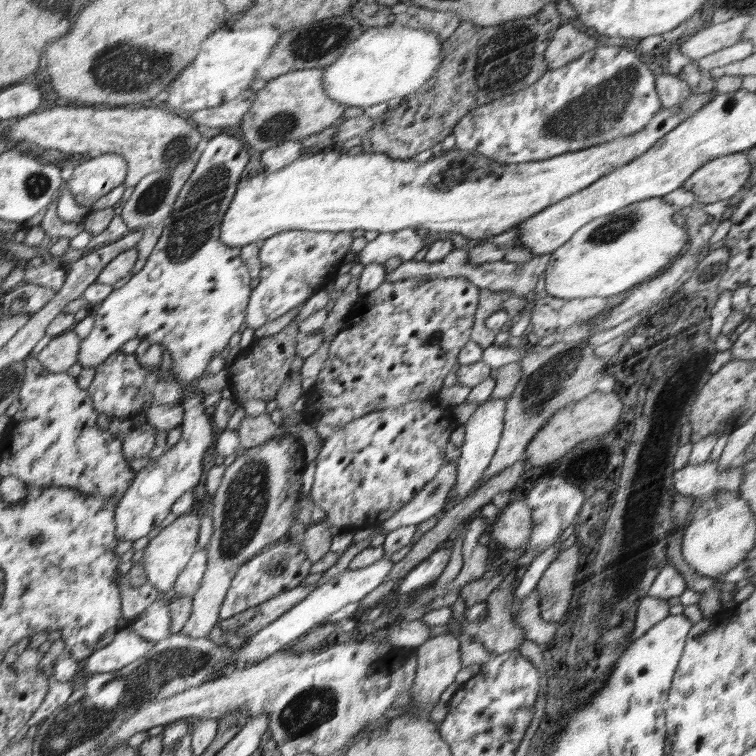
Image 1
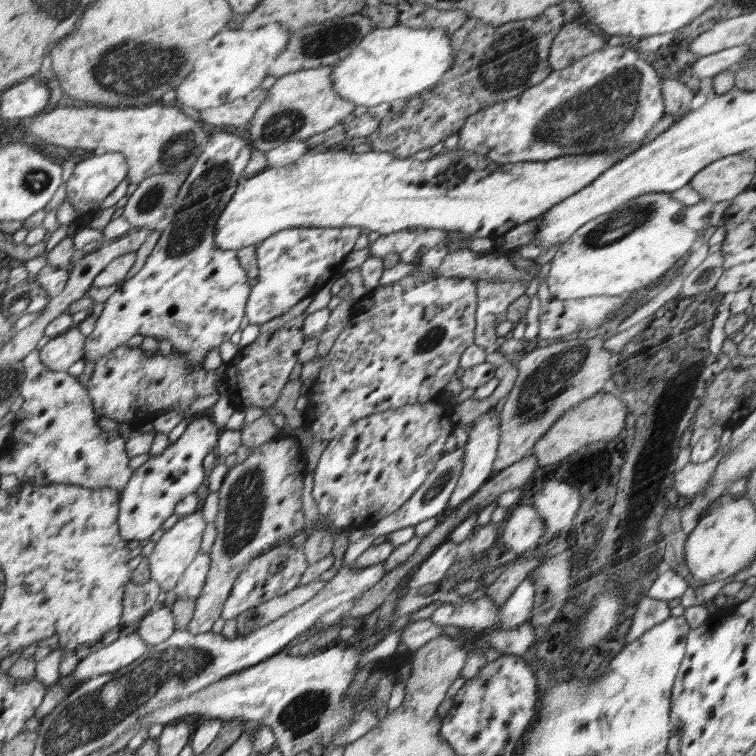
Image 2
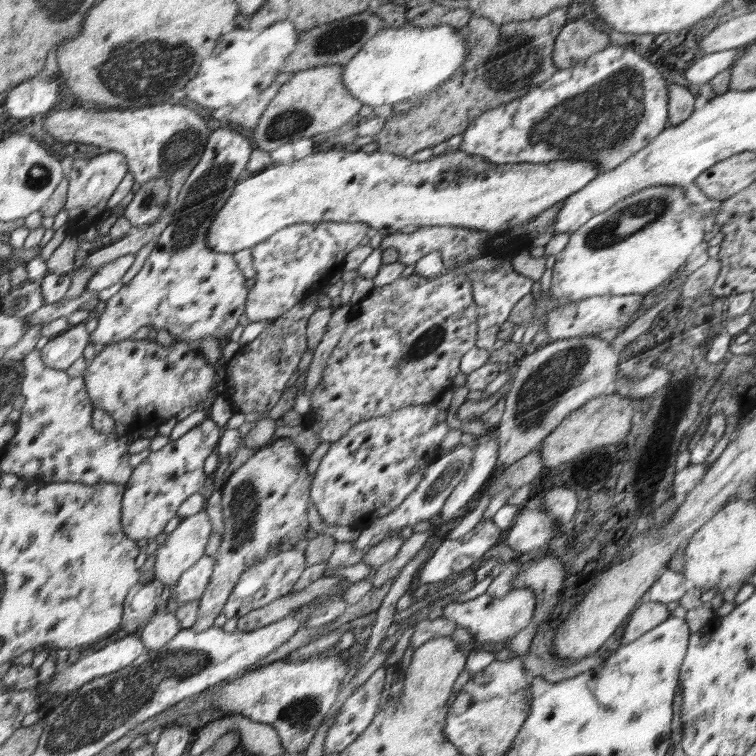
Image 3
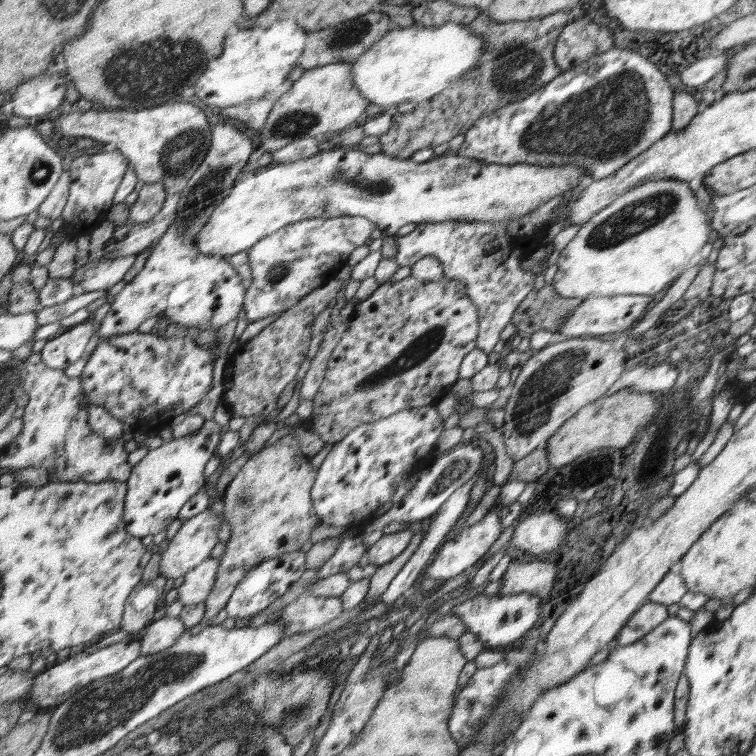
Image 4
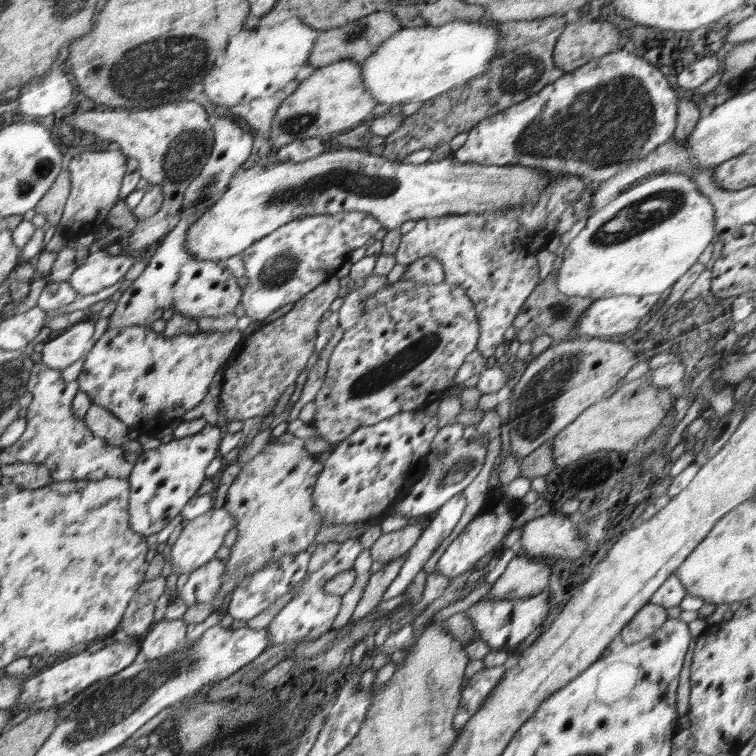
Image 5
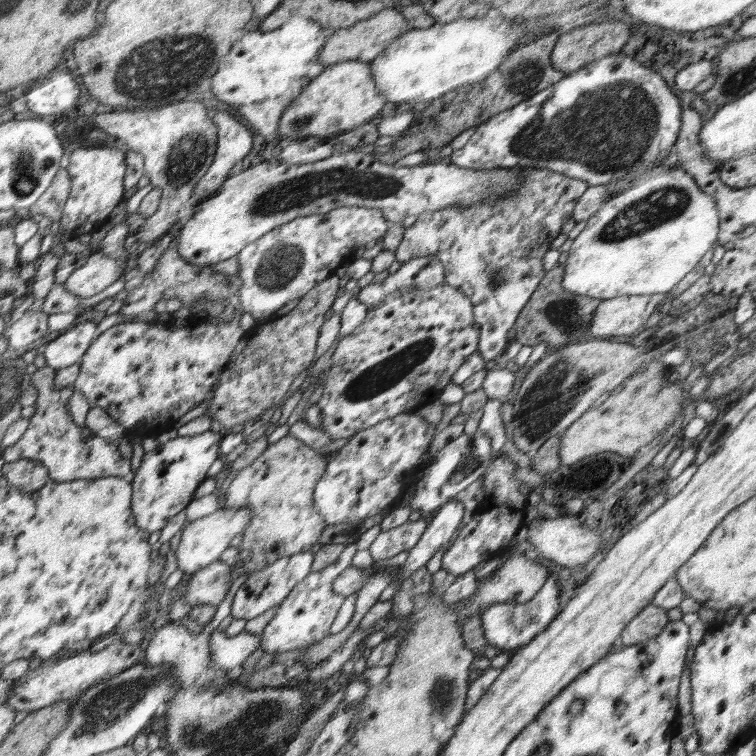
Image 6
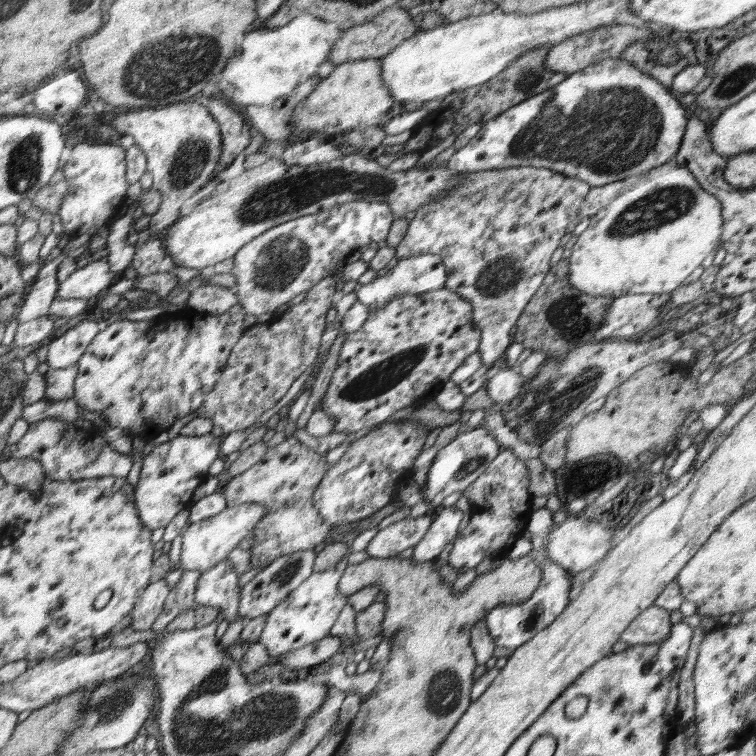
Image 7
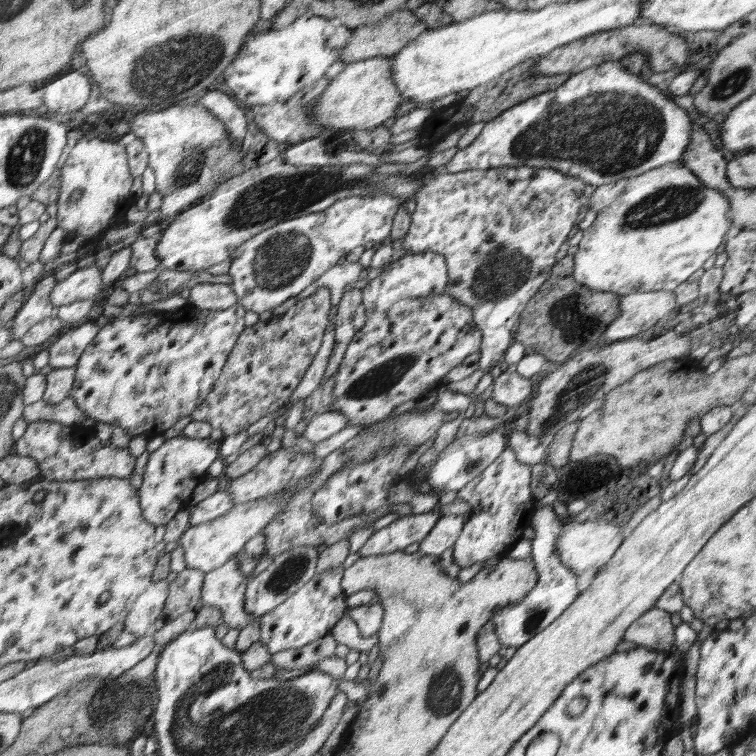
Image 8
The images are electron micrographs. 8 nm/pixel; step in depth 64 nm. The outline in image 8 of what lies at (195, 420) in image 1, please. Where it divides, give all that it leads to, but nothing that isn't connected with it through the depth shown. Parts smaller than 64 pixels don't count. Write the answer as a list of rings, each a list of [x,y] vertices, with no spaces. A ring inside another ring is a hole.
[[[182,434],[165,440],[162,446],[149,454],[139,491],[143,517],[152,526],[168,524],[175,514],[191,505],[194,489],[209,477],[206,470],[219,457],[220,443],[220,440],[212,440],[210,437],[197,439]]]

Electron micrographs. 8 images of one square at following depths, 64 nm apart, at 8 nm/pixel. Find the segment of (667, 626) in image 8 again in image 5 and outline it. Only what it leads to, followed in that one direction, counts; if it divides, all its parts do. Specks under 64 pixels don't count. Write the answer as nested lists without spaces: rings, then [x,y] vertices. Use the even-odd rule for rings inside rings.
[[[649,602],[624,626],[620,638],[625,645],[635,644],[647,636],[654,635],[666,620],[667,610]]]

